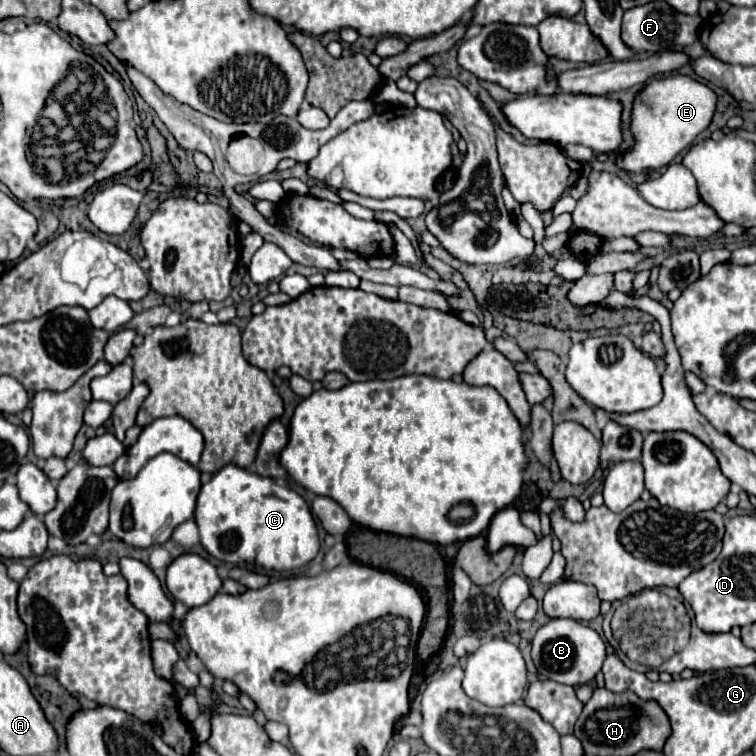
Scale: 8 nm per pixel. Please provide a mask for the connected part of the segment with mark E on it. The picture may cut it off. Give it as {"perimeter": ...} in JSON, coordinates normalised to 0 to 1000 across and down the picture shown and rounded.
{"perimeter":[[[888,98],[872,106],[861,106],[837,130],[835,143],[835,180],[837,193],[832,193],[813,217],[837,230],[851,230],[858,225],[874,225],[890,214],[890,209],[911,196],[917,185],[940,164],[948,143],[948,124],[930,108],[906,101]]]}

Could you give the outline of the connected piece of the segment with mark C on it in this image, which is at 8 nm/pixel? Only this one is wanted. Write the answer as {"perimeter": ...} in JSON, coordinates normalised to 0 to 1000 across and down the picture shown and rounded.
{"perimeter":[[[308,614],[292,619],[266,643],[258,690],[269,725],[298,743],[327,743],[351,754],[388,754],[422,730],[422,709],[406,664],[385,646]]]}

